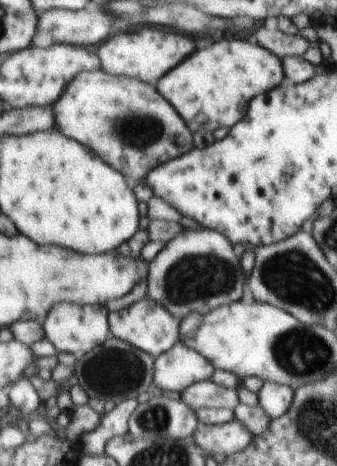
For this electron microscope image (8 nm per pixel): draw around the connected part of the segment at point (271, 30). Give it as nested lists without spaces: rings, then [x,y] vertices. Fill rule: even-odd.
[[[275,17],[265,19],[262,26],[256,30],[254,38],[262,48],[282,58],[294,55],[301,57],[310,46],[299,33],[285,34],[278,30]]]

